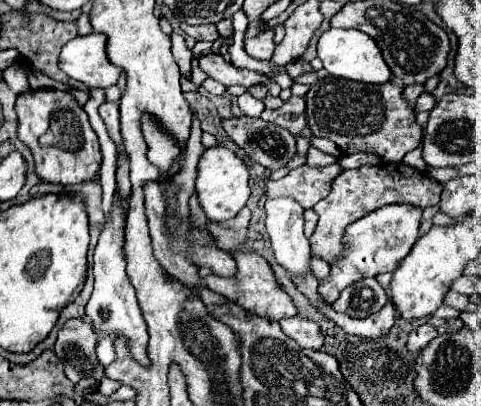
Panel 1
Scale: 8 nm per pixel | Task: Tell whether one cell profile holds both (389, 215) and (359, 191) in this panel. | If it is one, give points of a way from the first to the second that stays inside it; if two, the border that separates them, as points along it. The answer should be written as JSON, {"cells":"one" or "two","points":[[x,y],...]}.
{"cells":"two","points":[[343,248],[346,228],[362,218],[362,216],[366,216],[366,214],[382,208],[382,206],[402,203],[411,204],[423,209]]}

